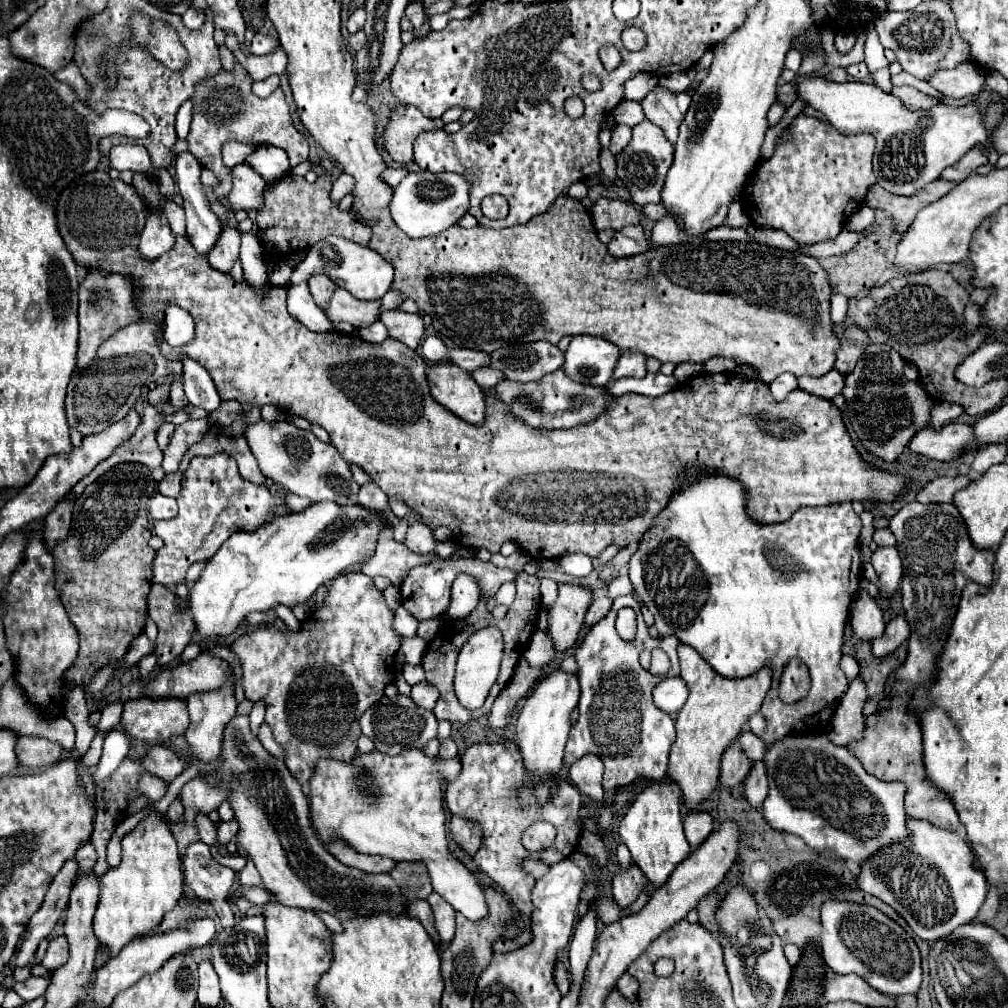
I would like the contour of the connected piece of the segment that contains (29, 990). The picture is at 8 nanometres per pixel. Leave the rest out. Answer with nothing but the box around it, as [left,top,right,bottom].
[3,977,49,1001]

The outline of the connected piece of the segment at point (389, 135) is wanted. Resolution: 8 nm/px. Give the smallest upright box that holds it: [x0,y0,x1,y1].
[383,103,445,165]

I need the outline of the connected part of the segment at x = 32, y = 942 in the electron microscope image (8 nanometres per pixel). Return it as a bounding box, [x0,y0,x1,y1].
[15,859,77,967]

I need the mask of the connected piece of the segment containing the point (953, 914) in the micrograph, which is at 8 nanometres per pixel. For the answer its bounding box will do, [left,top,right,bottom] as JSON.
[857,819,989,941]

